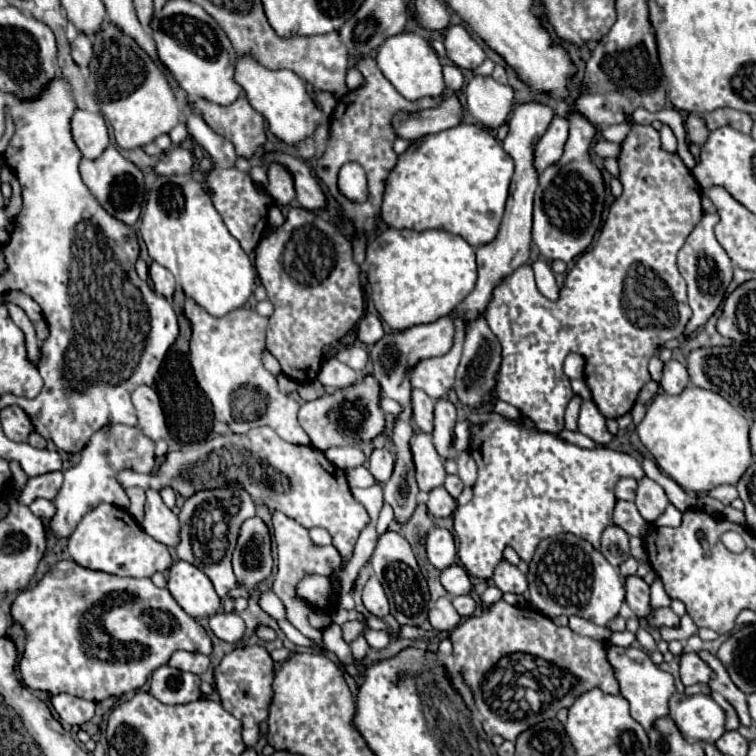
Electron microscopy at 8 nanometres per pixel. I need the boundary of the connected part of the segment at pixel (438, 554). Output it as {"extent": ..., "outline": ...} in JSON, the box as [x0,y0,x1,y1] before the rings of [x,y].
{"extent":[425,527,457,571],"outline":[[[441,527],[431,529],[427,535],[427,541],[425,541],[425,547],[427,547],[429,563],[439,571],[453,565],[457,559],[455,541],[447,529],[441,529]]]}

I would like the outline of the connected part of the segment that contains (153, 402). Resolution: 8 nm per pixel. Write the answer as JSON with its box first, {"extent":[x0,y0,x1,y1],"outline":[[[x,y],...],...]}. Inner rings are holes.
{"extent":[131,385,169,441],"outline":[[[139,385],[131,393],[131,401],[133,401],[135,411],[137,411],[139,427],[143,429],[143,433],[147,437],[151,437],[153,441],[169,437],[169,431],[165,425],[165,415],[163,415],[161,403],[159,403],[159,395],[155,393],[153,387]]]}

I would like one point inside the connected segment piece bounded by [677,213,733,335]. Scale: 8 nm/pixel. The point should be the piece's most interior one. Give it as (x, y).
(703, 263)

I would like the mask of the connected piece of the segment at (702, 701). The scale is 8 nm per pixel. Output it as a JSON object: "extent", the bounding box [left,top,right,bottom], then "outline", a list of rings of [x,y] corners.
{"extent":[669,693,725,743],"outline":[[[673,693],[669,717],[687,741],[715,743],[725,733],[725,713],[709,695]]]}

